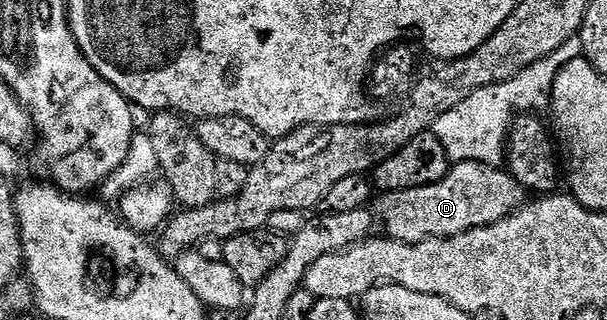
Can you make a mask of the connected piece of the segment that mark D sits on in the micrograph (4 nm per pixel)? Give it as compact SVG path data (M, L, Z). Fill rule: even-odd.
M457 162L452 165L451 171L444 176L443 181L437 184L384 193L383 218L387 221L386 233L396 242L424 242L426 238L452 238L466 230L501 221L524 205L523 194L525 195L525 187L506 169L487 166L483 162Z

